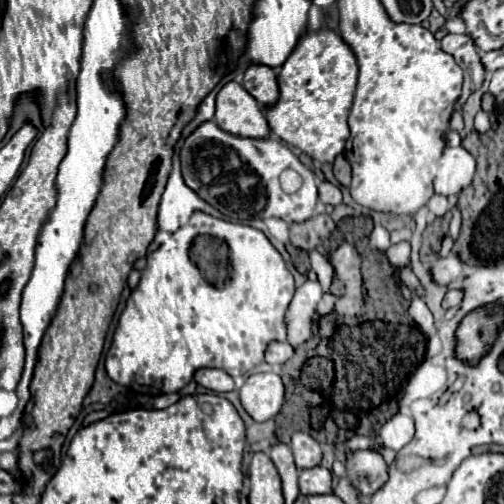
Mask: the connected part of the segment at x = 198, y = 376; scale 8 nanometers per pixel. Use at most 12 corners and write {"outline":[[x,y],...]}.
{"outline":[[199,369],[195,381],[215,393],[229,393],[235,381],[219,369]]}

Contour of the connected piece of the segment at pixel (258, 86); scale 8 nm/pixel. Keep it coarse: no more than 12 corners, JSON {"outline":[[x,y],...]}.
{"outline":[[263,65],[245,71],[243,89],[267,109],[279,99],[275,71]]}

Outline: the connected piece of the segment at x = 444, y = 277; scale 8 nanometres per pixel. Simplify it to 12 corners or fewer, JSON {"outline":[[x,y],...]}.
{"outline":[[455,253],[439,259],[433,267],[443,285],[461,275],[463,261]]}

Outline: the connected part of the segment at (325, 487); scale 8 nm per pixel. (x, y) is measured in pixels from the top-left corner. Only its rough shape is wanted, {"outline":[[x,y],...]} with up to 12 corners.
{"outline":[[325,467],[299,475],[303,495],[331,493],[331,473]]}

